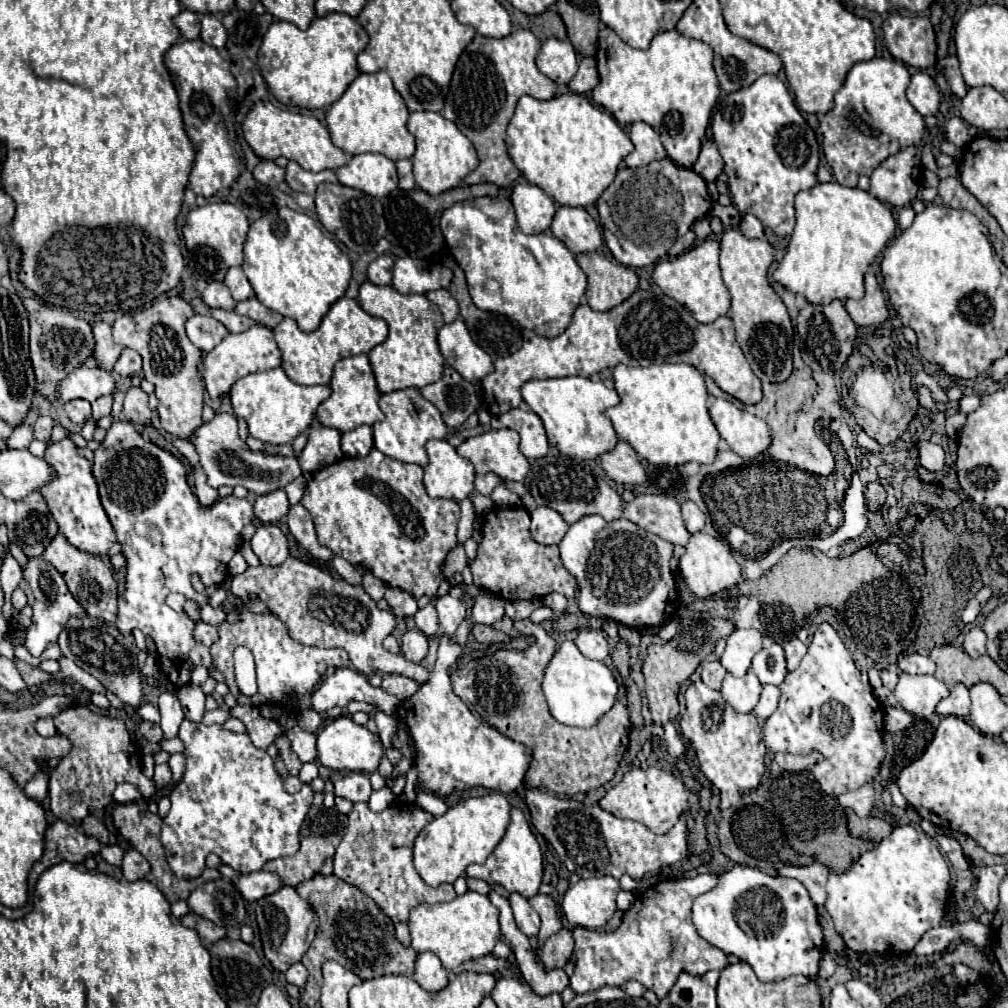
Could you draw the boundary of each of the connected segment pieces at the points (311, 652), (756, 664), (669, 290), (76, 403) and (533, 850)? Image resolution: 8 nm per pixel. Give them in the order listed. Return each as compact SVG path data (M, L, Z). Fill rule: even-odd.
M242 612L242 620L238 624L224 622L220 628L220 640L212 644L212 656L218 670L226 676L226 684L230 686L230 694L236 696L240 704L260 706L266 702L286 702L290 694L310 694L320 684L322 676L328 668L342 668L348 664L348 656L340 648L306 648L292 640L280 622L280 618L272 612L254 614ZM236 646L246 646L254 654L256 662L256 678L258 678L258 692L254 696L244 696L234 680L234 658L232 652Z
M774 642L762 648L752 660L752 670L760 678L762 684L782 684L788 672L782 646Z
M706 238L704 242L690 248L686 254L680 254L672 260L660 260L652 272L654 284L666 296L686 306L692 312L692 316L702 324L710 324L730 310L730 292L720 278L718 254L720 254L720 244L716 240Z
M70 400L64 402L62 408L74 424L84 424L90 418L90 402L86 400Z
M512 808L512 822L510 822L502 842L494 848L494 860L490 854L484 864L468 866L464 876L466 878L482 878L490 884L500 884L508 892L516 892L524 898L532 898L538 894L538 888L542 884L542 852L540 852L540 844L538 844L536 836L532 834L524 814L518 808Z

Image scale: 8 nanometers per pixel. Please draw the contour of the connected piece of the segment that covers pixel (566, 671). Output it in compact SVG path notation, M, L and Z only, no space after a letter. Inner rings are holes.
M564 640L544 670L542 690L544 690L550 714L558 722L566 726L590 728L598 722L600 716L604 716L614 706L618 684L604 662L582 656L582 652L572 640Z

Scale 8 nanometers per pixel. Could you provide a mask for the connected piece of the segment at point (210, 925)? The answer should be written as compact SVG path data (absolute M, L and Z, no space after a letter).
M186 914L186 916L182 918L182 924L188 926L188 928L194 928L194 930L200 934L200 940L202 940L202 944L204 944L206 948L226 936L226 930L224 930L224 928L216 926L214 922L206 920L206 918L198 916L198 914Z

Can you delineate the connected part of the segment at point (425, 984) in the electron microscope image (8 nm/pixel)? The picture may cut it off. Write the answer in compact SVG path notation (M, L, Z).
M424 952L416 960L416 970L412 976L426 992L440 992L450 982L448 970L442 966L438 956L432 952Z

